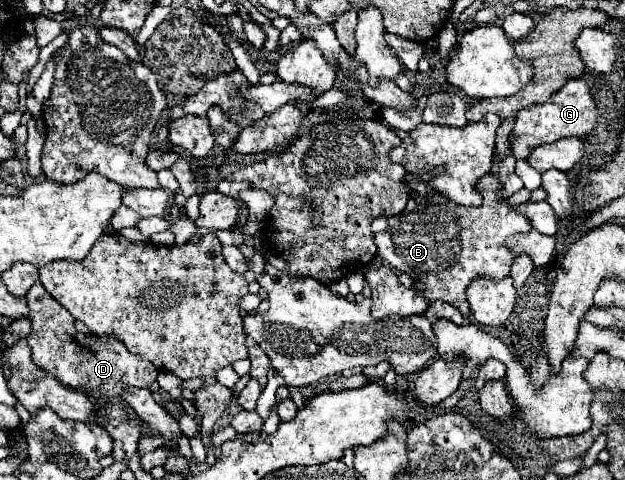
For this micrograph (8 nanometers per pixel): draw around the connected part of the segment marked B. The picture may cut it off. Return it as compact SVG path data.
M484 176L478 182L478 190L484 196L484 204L478 208L456 204L442 194L438 194L432 204L412 204L410 198L404 212L388 218L388 230L374 236L378 254L384 262L410 274L416 280L416 288L424 290L430 302L444 300L454 304L464 316L470 314L470 304L466 300L466 286L470 280L476 276L492 280L508 276L512 252L508 250L506 240L532 230L530 220L518 206L510 206L508 198L500 196L502 184L498 182L498 176Z

